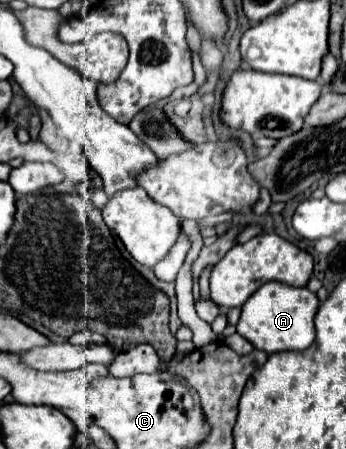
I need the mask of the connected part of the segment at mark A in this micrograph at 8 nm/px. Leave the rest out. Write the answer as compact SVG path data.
M283 282L263 284L251 298L241 306L241 318L237 322L237 332L247 338L255 348L273 354L283 350L307 350L315 340L313 318L317 314L319 300L307 288L287 286Z

